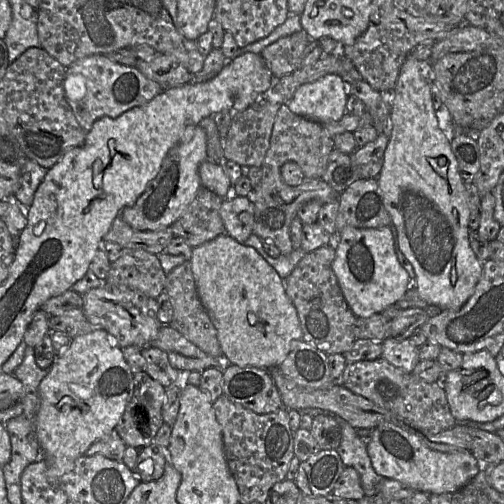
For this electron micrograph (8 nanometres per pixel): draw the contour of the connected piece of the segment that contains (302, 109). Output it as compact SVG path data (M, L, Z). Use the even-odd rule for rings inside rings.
M328 74L298 87L287 106L294 114L325 125L346 114L348 97L347 82L338 74Z

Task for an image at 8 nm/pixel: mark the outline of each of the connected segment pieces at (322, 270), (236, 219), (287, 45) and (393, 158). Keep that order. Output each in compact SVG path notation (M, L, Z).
M334 243L317 248L307 253L285 279L285 292L297 311L302 340L328 355L347 352L357 340L353 332L357 317L349 308L333 272L334 258Z
M231 195L224 199L220 216L225 233L240 243L244 243L253 234L255 205L251 197Z
M302 29L278 39L262 50L260 55L274 78L281 78L301 67L304 51L310 40Z
M411 54L408 55L392 92L384 94L390 99L392 131L377 182L382 192L383 204L392 220L395 242L414 269L417 291L421 298L429 305L457 310L474 293L482 275L483 262L470 246L467 192L451 148L451 138L445 132L444 117L433 106L431 81L426 77L422 62Z

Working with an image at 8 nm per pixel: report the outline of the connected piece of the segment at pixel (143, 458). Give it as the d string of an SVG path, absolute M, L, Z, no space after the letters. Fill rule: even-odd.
M153 442L139 450L134 472L141 481L155 481L163 476L169 462L168 448Z

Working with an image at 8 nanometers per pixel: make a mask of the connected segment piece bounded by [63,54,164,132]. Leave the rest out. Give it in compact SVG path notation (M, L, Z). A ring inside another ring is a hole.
M100 54L77 60L66 68L63 88L77 122L86 132L91 130L99 118L117 118L132 108L148 103L164 90L138 69L118 64Z

